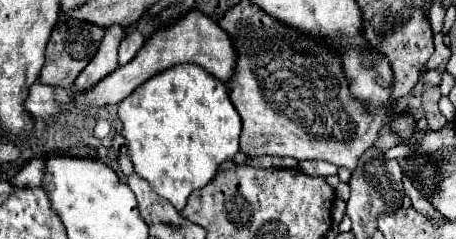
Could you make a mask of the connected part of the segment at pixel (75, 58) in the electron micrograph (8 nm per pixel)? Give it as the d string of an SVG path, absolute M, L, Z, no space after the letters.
M60 20L52 30L52 38L46 48L46 62L40 72L40 82L48 84L48 86L62 86L62 88L70 90L74 80L78 78L78 74L90 64L90 58L94 58L94 52L98 52L104 32L106 32L106 28L96 26L92 22Z

